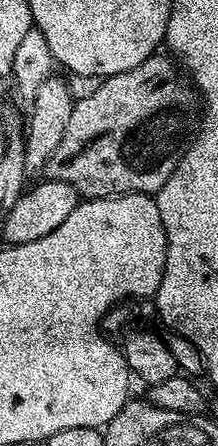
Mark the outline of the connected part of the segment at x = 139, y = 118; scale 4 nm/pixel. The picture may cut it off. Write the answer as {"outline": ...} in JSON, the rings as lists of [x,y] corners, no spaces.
{"outline":[[[163,53],[150,55],[141,65],[129,69],[125,73],[106,76],[102,80],[100,87],[92,89],[88,95],[78,96],[73,105],[73,113],[69,113],[69,126],[65,128],[65,137],[61,137],[61,145],[49,157],[45,168],[45,175],[48,179],[65,181],[77,189],[77,193],[83,199],[107,199],[110,195],[149,195],[154,196],[165,185],[165,181],[173,173],[173,169],[181,161],[181,157],[186,153],[187,148],[196,134],[201,123],[201,96],[195,90],[190,78],[181,73],[174,58]]]}

